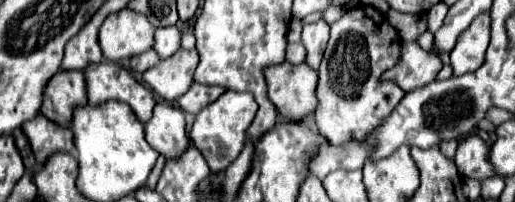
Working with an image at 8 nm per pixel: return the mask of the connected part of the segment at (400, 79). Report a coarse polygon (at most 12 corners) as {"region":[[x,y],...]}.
{"region":[[418,42],[402,44],[402,60],[390,70],[402,90],[436,80],[442,62]]}

